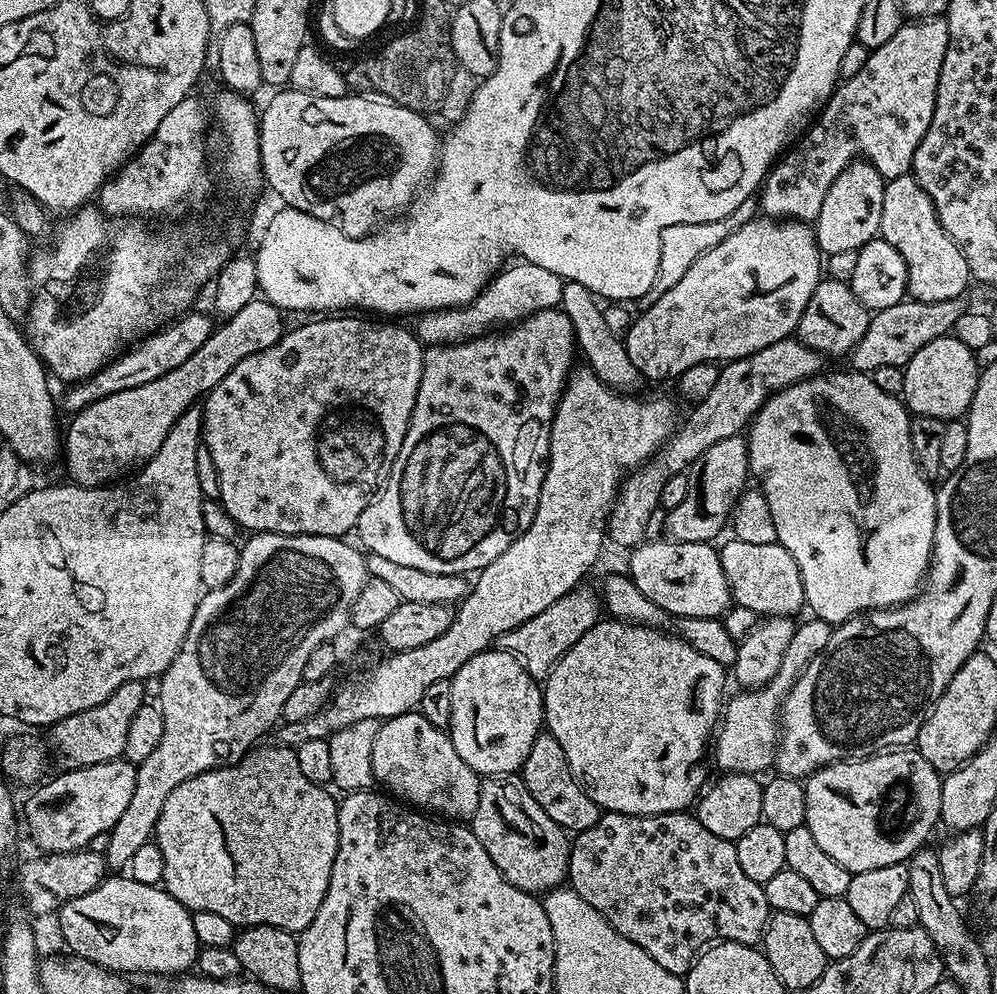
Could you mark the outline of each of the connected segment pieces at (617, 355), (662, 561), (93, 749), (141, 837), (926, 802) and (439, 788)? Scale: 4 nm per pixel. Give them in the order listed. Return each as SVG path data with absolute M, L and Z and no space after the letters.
M565 283L560 299L560 308L570 318L570 326L576 335L576 347L579 355L584 355L583 363L594 370L594 374L608 388L621 394L636 394L640 387L646 384L640 375L638 366L630 362L630 354L626 350L623 339L614 335L613 331L606 326L603 318L603 307L601 301L593 296L586 286L581 284Z
M645 539L643 544L631 549L626 572L654 606L672 618L720 618L733 607L732 591L722 571L719 551L711 543L652 539Z
M131 680L118 686L118 690L114 690L114 694L106 698L106 702L90 710L70 714L70 718L62 718L51 725L47 729L48 736L46 735L46 743L51 755L55 759L57 756L64 763L63 767L68 770L121 759L124 755L126 733L130 722L134 719L138 706L146 702L144 688L146 688L145 681Z
M257 532L247 538L249 540L245 544L239 545L240 557L238 558L238 570L234 570L234 578L230 578L230 582L226 582L226 586L207 589L201 595L198 606L194 610L194 618L190 622L190 630L186 630L186 638L174 658L174 662L170 662L164 675L159 677L160 697L158 697L158 703L162 710L162 722L166 722L166 727L162 730L162 739L158 741L158 747L149 754L146 762L135 765L137 782L134 785L134 794L131 795L131 801L127 803L121 818L111 828L110 846L104 851L104 863L109 869L127 869L130 858L134 858L135 852L141 846L150 843L156 830L158 818L162 814L162 806L166 806L166 798L170 798L170 790L174 790L174 786L182 786L182 782L186 782L203 772L208 772L212 768L222 768L225 764L236 763L253 746L259 745L263 741L260 739L272 727L272 731L277 727L278 721L284 715L286 698L290 698L290 694L294 694L296 687L304 680L302 670L306 666L306 658L310 658L310 654L318 646L335 641L337 639L335 636L344 627L346 629L349 627L354 602L358 598L358 594L362 592L362 586L370 579L365 553L355 543L353 543L354 545L347 544L349 541L339 536L291 536L290 534Z
M908 746L899 750L878 752L875 756L868 756L864 760L839 760L836 764L828 764L807 777L804 784L804 793L806 794L806 818L804 822L808 825L810 834L814 834L818 846L822 846L822 850L826 850L826 854L830 854L830 858L834 858L834 862L846 866L846 870L850 870L853 874L866 870L878 870L878 866L894 866L909 861L912 855L929 843L930 840L928 839L931 838L932 831L938 828L940 824L940 807L942 806L941 773L937 772L934 766L930 766L930 762L926 762L926 758L922 758L919 750L913 750Z
M418 710L381 723L378 738L374 738L372 765L376 784L385 793L425 814L449 822L468 822L478 810L481 777L462 762L451 735L426 722Z

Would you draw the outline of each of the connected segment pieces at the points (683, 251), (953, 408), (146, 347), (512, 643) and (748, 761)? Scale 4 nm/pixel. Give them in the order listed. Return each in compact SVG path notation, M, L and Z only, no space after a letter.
M751 196L746 198L733 213L719 219L716 223L676 223L664 227L660 235L658 274L655 276L654 285L650 290L636 301L637 309L644 311L654 306L654 303L662 298L666 290L670 290L670 287L674 286L682 278L682 275L686 274L686 271L702 253L709 252L714 246L720 245L730 234L740 230L746 222L755 219L758 213L759 199L756 196Z
M956 335L939 336L934 342L926 342L914 358L903 367L904 369L904 390L902 399L909 413L918 416L929 416L942 421L955 420L963 417L972 404L974 390L980 381L981 368L976 365L976 353L973 348L966 346L965 342L959 340Z
M189 310L183 313L128 350L133 352L125 351L103 370L95 372L89 380L81 380L79 384L71 385L64 396L64 404L69 408L69 413L80 412L95 400L101 400L110 394L118 394L118 390L130 390L134 386L154 382L154 378L162 378L162 374L170 374L170 370L182 366L182 362L186 362L186 358L190 358L190 354L194 354L194 350L198 350L198 346L202 346L214 330L213 317L196 311Z
M584 587L571 588L566 594L562 594L562 598L558 598L558 602L546 606L542 614L530 618L530 622L522 622L522 626L510 630L507 636L498 637L495 647L507 649L532 675L533 680L543 681L548 669L554 667L564 657L566 650L570 650L570 646L574 646L574 642L578 642L578 638L582 638L582 634L586 634L586 630L590 630L601 619L602 597L599 591L595 587Z
M808 618L808 621L797 623L794 638L790 638L790 646L786 646L786 654L782 658L782 666L778 666L778 674L770 678L760 688L737 691L737 696L727 701L722 708L722 719L714 736L714 752L716 748L716 764L721 773L746 772L761 774L773 767L776 759L776 746L780 739L780 707L790 694L796 679L806 670L806 666L830 642L833 625L825 620Z

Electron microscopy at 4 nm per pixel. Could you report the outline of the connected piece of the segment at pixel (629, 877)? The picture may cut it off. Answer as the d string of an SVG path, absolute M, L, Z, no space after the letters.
M688 810L657 816L604 812L590 830L575 833L568 850L567 883L586 898L622 938L630 938L630 942L642 946L658 966L681 978L688 975L692 961L710 942L733 940L739 944L759 945L770 915L764 885L753 882L743 872L735 843L710 834Z

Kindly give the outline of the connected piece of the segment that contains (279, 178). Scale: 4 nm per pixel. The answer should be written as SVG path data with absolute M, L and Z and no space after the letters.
M291 86L277 92L280 93L259 113L260 161L264 167L264 179L267 187L269 189L272 187L284 199L283 203L287 207L297 208L322 222L338 226L342 235L358 240L361 236L376 231L378 225L385 218L395 217L401 210L407 209L412 199L431 181L438 163L438 132L436 136L431 122L428 121L431 119L427 115L404 108L401 104L391 103L383 98L373 98L368 94L349 94L342 98L322 98L321 96L311 96L308 92L299 92L297 88Z

